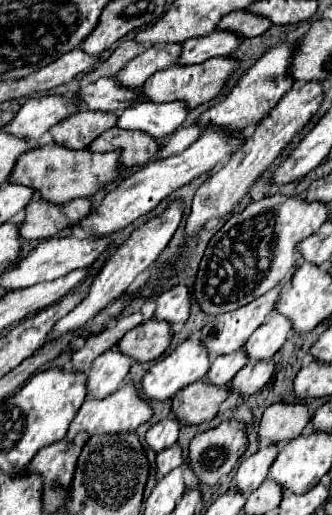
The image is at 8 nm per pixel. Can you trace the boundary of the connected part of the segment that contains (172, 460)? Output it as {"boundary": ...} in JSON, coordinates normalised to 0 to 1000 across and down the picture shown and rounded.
{"boundary":[[[527,860],[521,868],[509,872],[491,872],[479,883],[473,883],[473,926],[497,926],[509,915],[521,915],[527,907],[539,907],[551,899],[551,883],[545,883],[545,868]]]}

